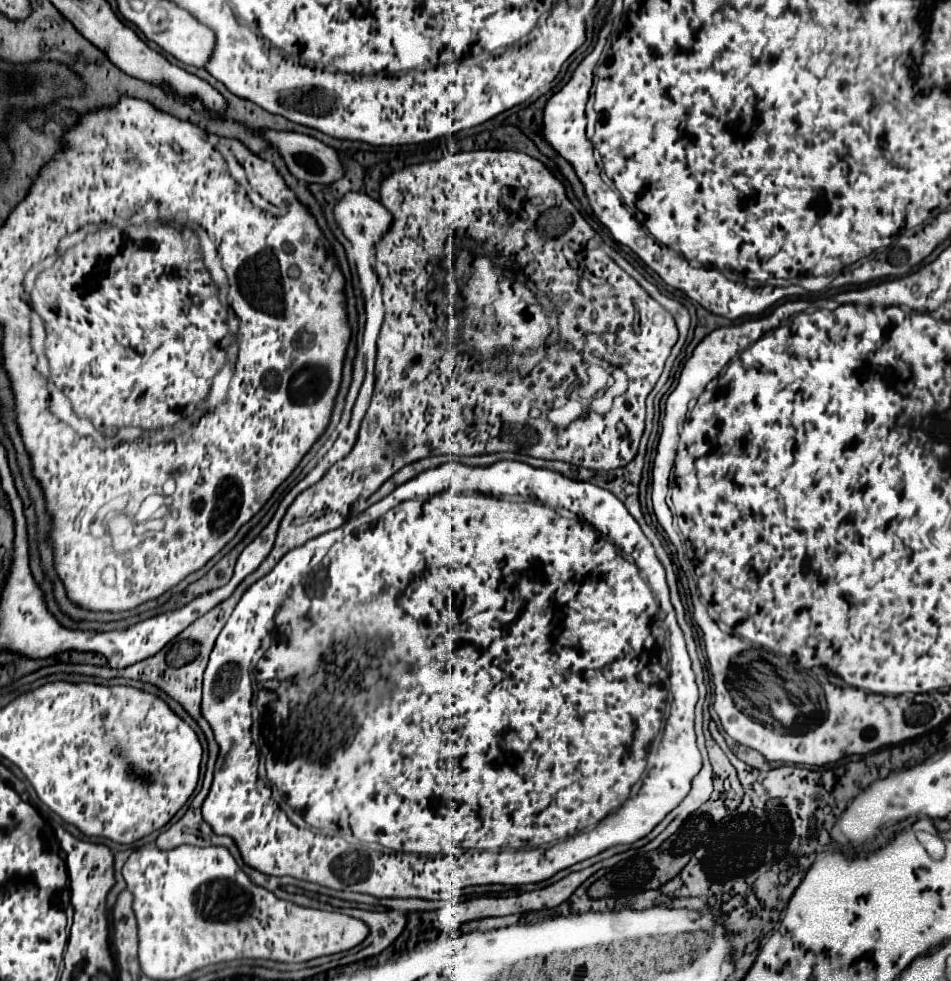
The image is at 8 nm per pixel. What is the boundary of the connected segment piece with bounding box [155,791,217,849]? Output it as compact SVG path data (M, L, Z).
M205 791L195 795L195 799L191 801L185 815L157 837L155 843L157 843L159 849L173 849L173 847L177 847L181 843L199 845L199 847L217 843L217 835L201 819L201 803L203 803L203 799L205 799Z

